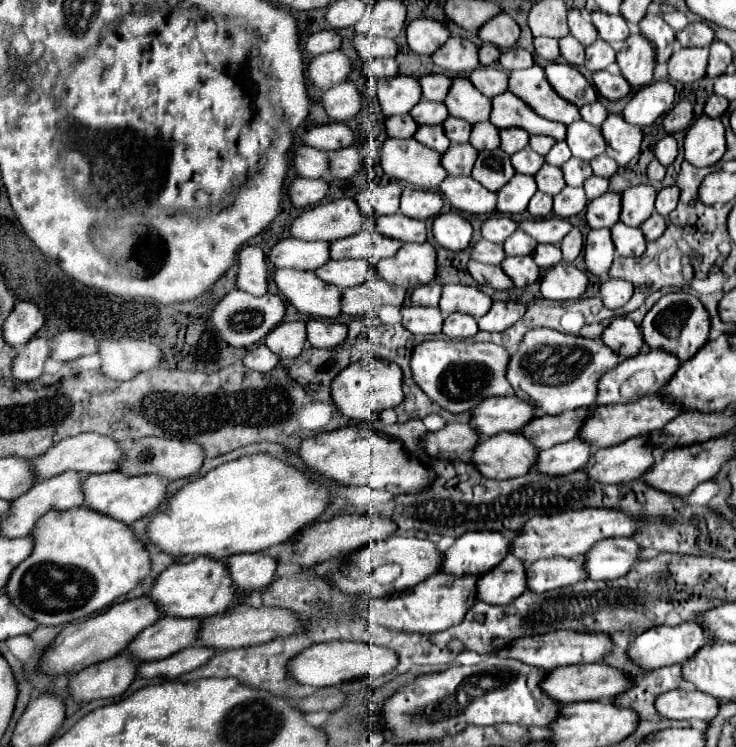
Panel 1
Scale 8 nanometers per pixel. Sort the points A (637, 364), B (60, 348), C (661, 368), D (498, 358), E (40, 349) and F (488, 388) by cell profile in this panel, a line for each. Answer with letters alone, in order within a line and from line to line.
A C
B
D F
E

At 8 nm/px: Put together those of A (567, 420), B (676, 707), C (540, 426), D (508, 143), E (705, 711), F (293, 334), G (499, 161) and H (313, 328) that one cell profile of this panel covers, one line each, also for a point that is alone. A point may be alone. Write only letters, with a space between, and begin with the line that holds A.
A C
B E
D
F
G
H

